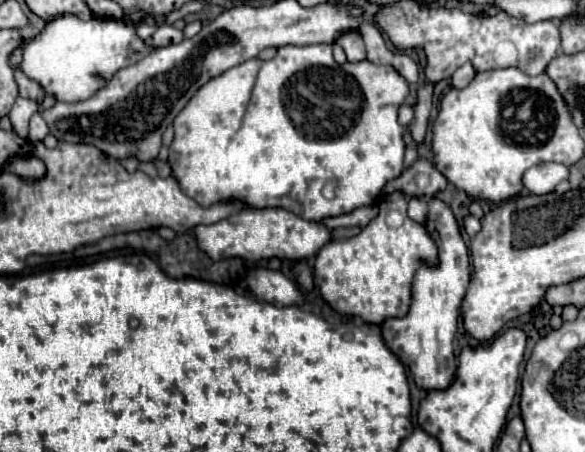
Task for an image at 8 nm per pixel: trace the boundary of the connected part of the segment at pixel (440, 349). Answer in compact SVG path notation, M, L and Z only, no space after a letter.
M439 198L429 200L429 214L425 228L439 248L439 262L427 266L425 262L417 268L411 286L411 306L403 318L385 318L381 324L383 340L389 350L411 370L419 388L447 388L455 376L453 338L457 334L459 304L465 296L471 276L469 250L459 232L459 224L451 208Z

